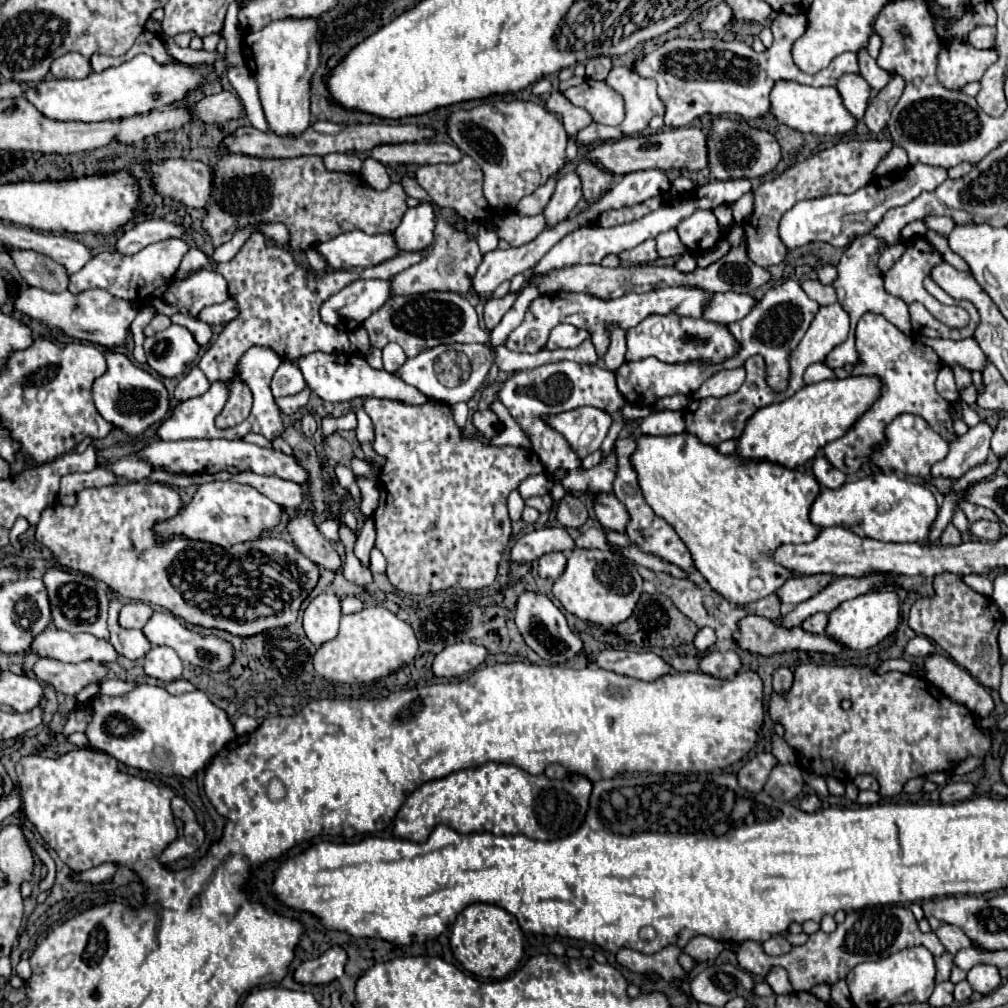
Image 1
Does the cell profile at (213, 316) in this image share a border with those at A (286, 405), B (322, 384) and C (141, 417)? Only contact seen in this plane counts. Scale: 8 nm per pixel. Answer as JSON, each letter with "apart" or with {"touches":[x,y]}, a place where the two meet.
{"A":"apart","B":"apart","C":"apart"}

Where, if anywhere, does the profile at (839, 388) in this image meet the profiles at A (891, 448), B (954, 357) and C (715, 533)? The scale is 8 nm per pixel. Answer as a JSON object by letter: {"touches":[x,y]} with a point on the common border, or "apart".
{"A":"apart","B":"apart","C":{"touches":[764,460]}}

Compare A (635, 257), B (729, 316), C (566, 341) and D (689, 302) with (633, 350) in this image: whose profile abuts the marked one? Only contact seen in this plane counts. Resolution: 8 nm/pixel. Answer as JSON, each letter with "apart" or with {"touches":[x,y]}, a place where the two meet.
{"A":"apart","B":{"touches":[715,321]},"C":"apart","D":{"touches":[665,313]}}

